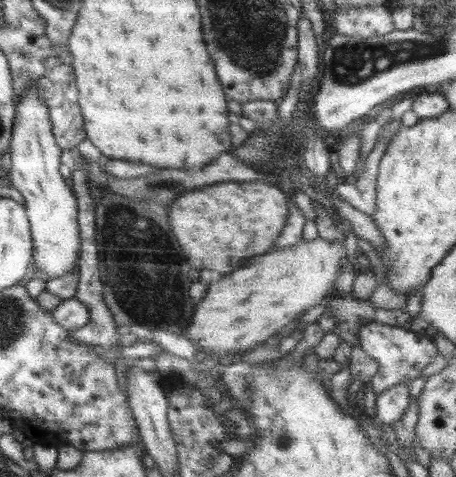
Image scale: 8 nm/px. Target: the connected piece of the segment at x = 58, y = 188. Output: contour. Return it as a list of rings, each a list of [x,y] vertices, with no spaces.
[[[30,87],[15,108],[9,148],[12,161],[9,174],[14,188],[24,196],[24,208],[30,224],[34,252],[32,264],[48,274],[50,279],[79,272],[79,259],[76,256],[81,244],[79,206],[72,188],[66,185],[65,178],[58,170],[62,149],[52,132],[49,106],[38,87]]]

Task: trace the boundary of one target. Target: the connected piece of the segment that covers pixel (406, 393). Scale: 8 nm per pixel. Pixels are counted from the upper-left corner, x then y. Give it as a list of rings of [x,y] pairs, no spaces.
[[[398,383],[381,392],[376,399],[377,424],[393,424],[402,418],[411,401],[409,383]]]

